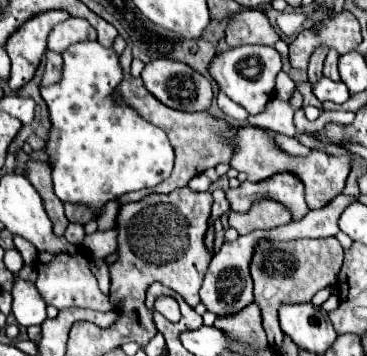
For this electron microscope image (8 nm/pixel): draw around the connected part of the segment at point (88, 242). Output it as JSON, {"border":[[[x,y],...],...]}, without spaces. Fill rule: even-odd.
{"border":[[[107,230],[107,232],[95,232],[85,238],[83,244],[95,258],[105,258],[115,252],[117,248],[117,230]]]}

